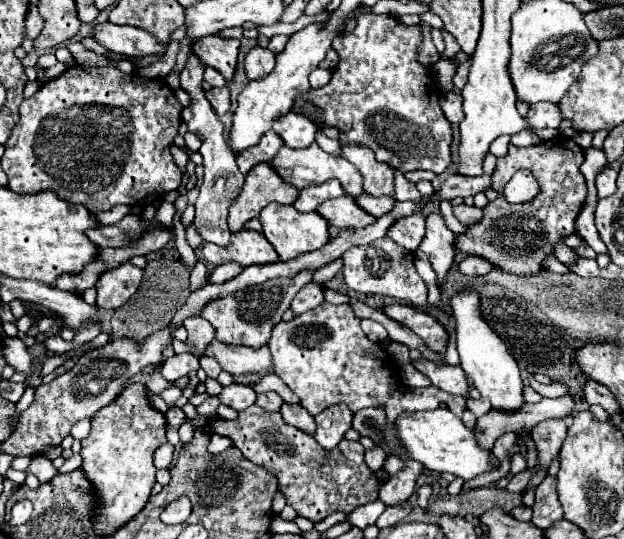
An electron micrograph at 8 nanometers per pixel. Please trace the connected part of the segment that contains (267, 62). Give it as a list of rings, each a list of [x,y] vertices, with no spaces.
[[[252,48],[248,54],[246,54],[246,74],[250,80],[256,80],[256,78],[262,78],[266,74],[270,74],[274,70],[274,64],[276,64],[276,54],[268,48]]]

